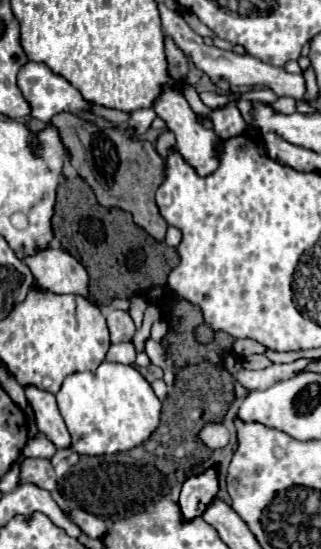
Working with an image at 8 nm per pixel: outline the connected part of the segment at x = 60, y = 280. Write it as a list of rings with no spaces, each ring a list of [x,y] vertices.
[[[38,248],[36,254],[26,256],[24,262],[30,266],[36,282],[56,294],[82,294],[88,296],[88,274],[76,258],[66,250]]]

